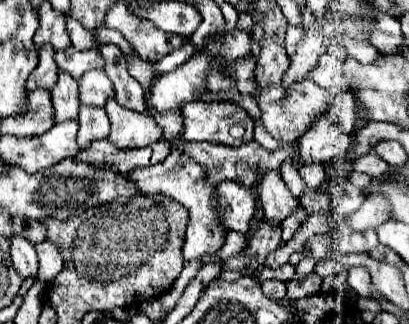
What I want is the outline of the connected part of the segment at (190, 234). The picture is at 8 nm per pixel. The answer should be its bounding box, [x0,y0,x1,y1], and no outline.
[128,150,226,264]

